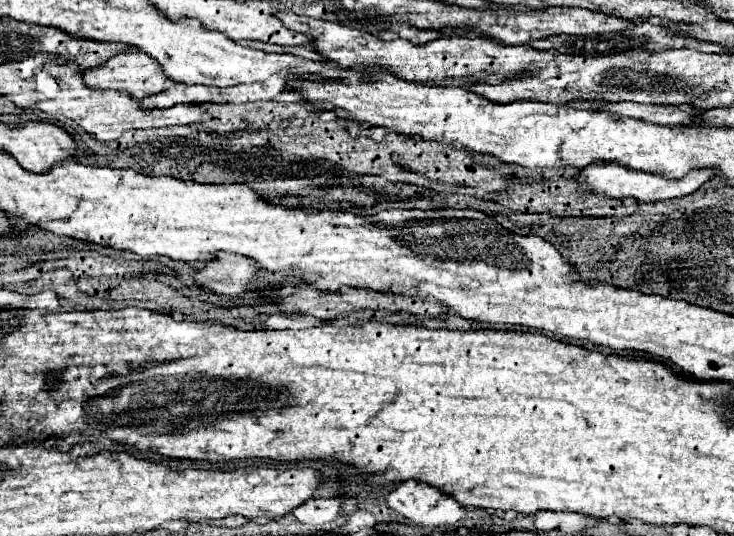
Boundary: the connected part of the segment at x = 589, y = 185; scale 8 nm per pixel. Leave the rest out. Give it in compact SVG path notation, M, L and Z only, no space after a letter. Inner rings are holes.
M590 164L584 168L584 180L580 184L590 192L600 192L612 198L636 198L638 202L658 202L668 198L682 198L686 194L696 192L702 184L712 180L716 176L714 168L696 168L688 172L684 178L664 178L662 174L650 174L650 172L636 172L632 168L624 168L620 164Z

